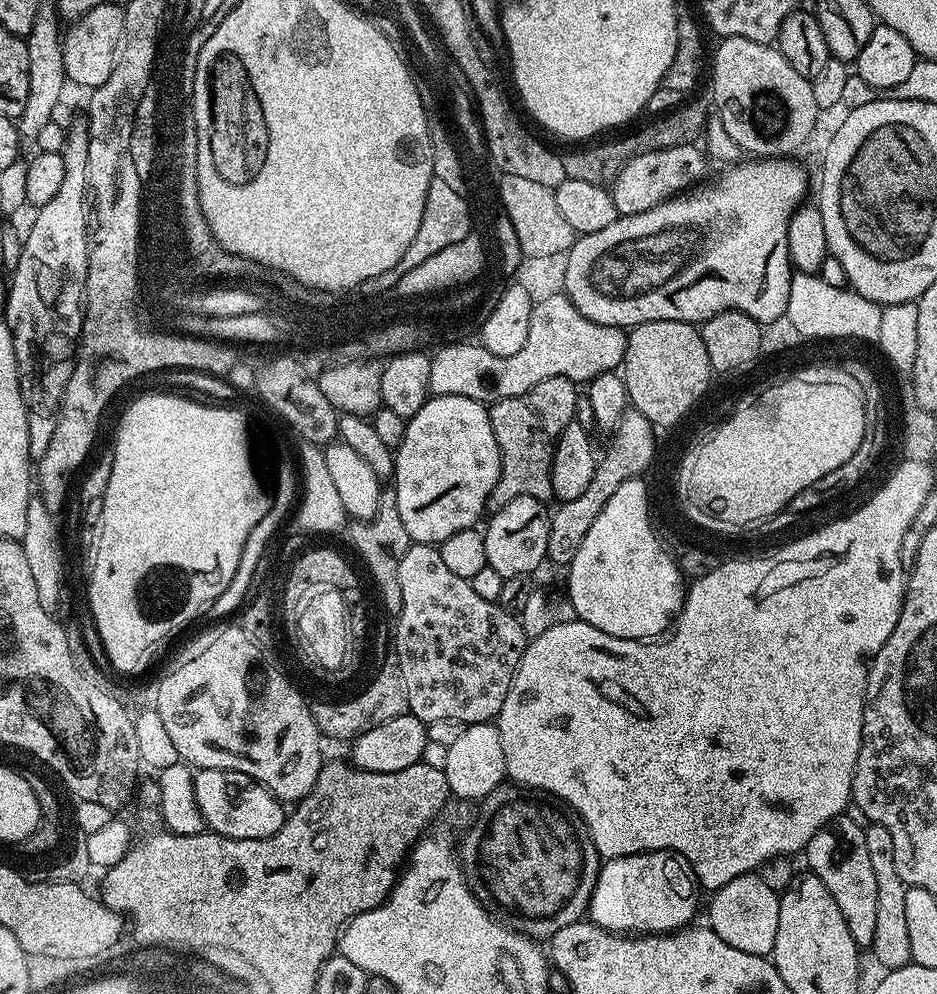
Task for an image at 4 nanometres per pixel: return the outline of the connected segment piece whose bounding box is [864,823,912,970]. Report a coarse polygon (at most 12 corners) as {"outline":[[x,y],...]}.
{"outline":[[886,826],[864,829],[878,890],[870,955],[881,969],[912,963],[906,886]]}

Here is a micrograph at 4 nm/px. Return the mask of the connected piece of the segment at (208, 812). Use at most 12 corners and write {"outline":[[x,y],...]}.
{"outline":[[221,768],[193,775],[207,831],[270,838],[286,808],[252,777]]}

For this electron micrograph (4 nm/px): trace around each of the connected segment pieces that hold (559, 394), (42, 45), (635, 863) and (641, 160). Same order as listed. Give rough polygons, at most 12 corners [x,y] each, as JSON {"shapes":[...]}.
{"shapes":[[[546,378],[488,408],[500,473],[496,512],[548,502],[558,434],[576,418],[577,385]],[[52,2],[26,38],[30,90],[18,118],[35,142],[64,93],[62,21]],[[675,852],[605,859],[591,923],[617,934],[691,925],[698,885]],[[696,144],[630,158],[610,185],[638,214],[705,179]]]}

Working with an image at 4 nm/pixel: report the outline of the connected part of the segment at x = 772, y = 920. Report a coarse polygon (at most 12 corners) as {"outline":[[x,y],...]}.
{"outline":[[757,873],[715,889],[708,926],[728,946],[772,952],[779,893]]}

